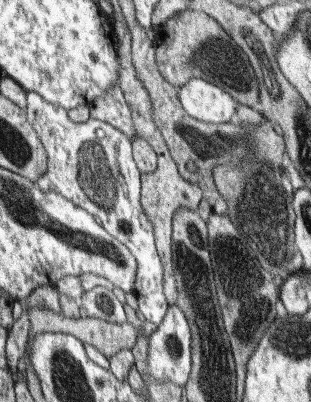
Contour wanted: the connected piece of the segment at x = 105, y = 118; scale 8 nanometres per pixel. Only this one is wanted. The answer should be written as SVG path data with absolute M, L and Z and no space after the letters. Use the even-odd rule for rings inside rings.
M117 84L115 88L107 89L107 93L103 93L99 100L95 100L95 103L90 105L91 118L123 130L129 137L129 141L133 142L138 131L133 126L132 115L128 107L123 91Z

